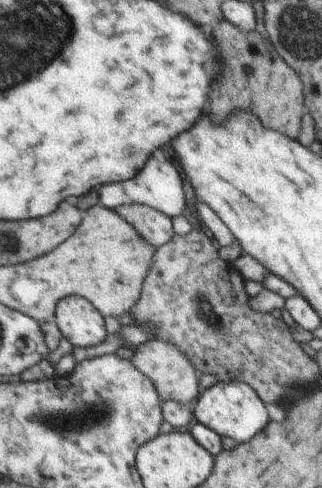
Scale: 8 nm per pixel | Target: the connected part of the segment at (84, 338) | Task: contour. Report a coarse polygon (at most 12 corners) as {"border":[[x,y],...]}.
{"border":[[79,295],[59,300],[53,320],[73,346],[101,344],[104,316]]}

